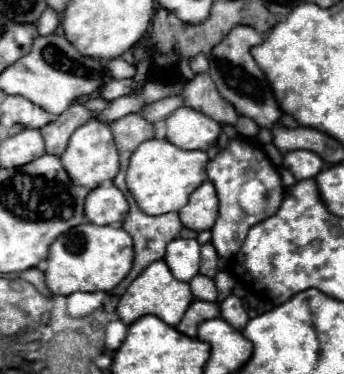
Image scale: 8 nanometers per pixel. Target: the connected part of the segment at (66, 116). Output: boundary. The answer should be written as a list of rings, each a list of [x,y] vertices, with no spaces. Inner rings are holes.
[[[84,105],[68,107],[62,115],[58,115],[56,121],[52,121],[52,123],[48,123],[40,129],[40,133],[46,141],[46,151],[52,153],[52,155],[62,155],[72,133],[80,125],[88,123],[90,119],[92,119],[92,113]]]

